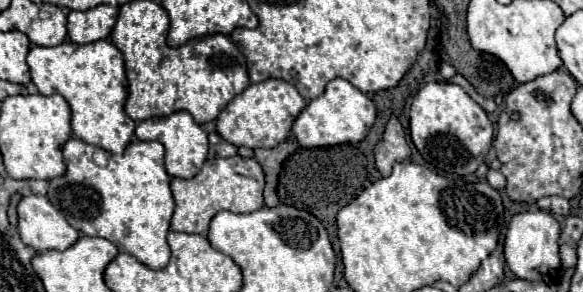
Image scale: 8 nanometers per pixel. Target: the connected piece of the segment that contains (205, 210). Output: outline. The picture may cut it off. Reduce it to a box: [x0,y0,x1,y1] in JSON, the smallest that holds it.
[170,156,264,234]

